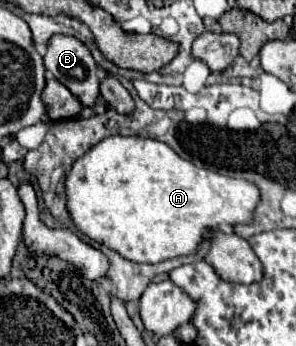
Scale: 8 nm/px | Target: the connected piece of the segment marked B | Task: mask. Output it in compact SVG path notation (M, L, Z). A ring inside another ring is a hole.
M54 34L48 40L44 54L46 70L60 80L84 106L92 106L98 96L98 66L88 46L64 34Z

